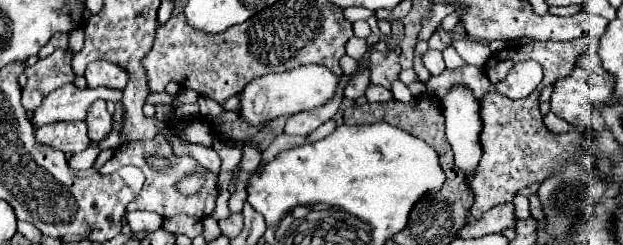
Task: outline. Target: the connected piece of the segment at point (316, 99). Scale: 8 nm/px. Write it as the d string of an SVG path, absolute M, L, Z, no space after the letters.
M302 65L284 73L274 73L274 75L264 75L254 81L250 81L244 91L242 91L242 105L240 113L250 125L258 125L282 115L294 115L300 111L308 111L320 105L326 105L332 101L332 97L338 91L340 77L328 71L324 65Z

